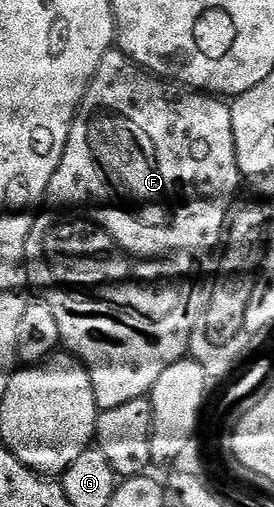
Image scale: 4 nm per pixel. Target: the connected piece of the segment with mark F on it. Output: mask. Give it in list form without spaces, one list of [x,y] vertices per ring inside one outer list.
[[[119,49],[105,53],[76,111],[66,149],[62,153],[62,161],[54,177],[50,177],[46,206],[33,218],[30,237],[24,250],[27,286],[33,287],[40,294],[37,296],[46,305],[50,305],[51,311],[54,312],[63,350],[67,354],[75,355],[90,373],[90,381],[94,385],[94,401],[100,411],[118,409],[118,405],[126,405],[126,401],[145,398],[151,392],[154,381],[162,377],[162,372],[170,369],[174,361],[189,354],[192,330],[204,307],[204,292],[210,279],[214,252],[219,248],[221,238],[225,234],[226,220],[233,206],[232,198],[235,197],[236,186],[240,182],[242,176],[234,153],[232,108],[223,98],[185,89],[175,82],[154,75],[137,65],[129,55]]]

